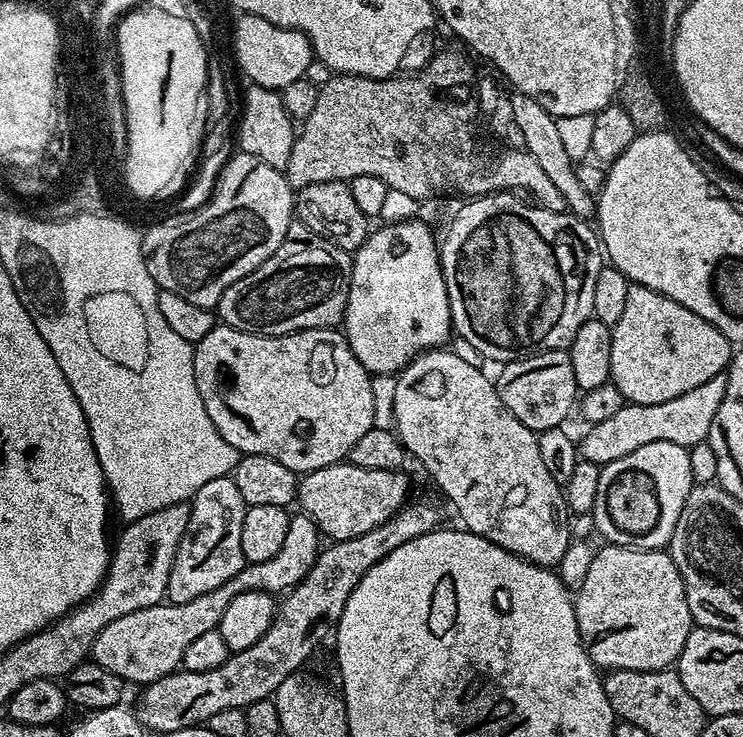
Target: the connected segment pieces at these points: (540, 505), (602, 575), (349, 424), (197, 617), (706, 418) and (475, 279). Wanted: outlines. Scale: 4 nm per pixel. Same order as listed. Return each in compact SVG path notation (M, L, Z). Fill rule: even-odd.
M448 348L432 349L416 356L397 375L398 379L394 384L392 392L392 414L394 416L394 430L403 442L405 451L420 462L421 466L428 472L435 484L440 487L441 492L452 502L457 514L460 516L467 531L476 533L487 541L494 542L495 545L502 546L507 552L514 553L532 564L544 567L555 567L571 544L571 523L568 511L567 500L563 494L563 487L554 482L547 471L546 464L542 459L540 441L537 433L532 432L528 427L523 426L510 410L506 410L505 403L499 398L495 383L490 376L483 374L481 367L474 367L470 362L458 355L454 350Z
M605 543L596 548L596 557L594 562L590 562L590 570L586 573L586 578L582 582L582 586L575 589L574 603L576 605L576 617L578 618L578 630L580 637L584 643L585 650L592 663L600 670L611 670L621 668L622 670L638 670L639 672L653 672L654 670L662 670L663 668L672 668L677 663L682 654L682 646L686 646L686 638L690 638L693 630L692 615L690 614L690 606L686 602L686 590L682 582L682 574L678 574L678 566L674 566L672 557L667 551L651 548L650 550L642 550L641 548L623 548L617 544Z
M220 322L210 330L210 334L206 334L206 338L194 345L194 382L198 382L198 394L202 394L206 414L210 414L210 422L214 422L218 434L222 434L222 438L226 438L226 442L230 442L230 446L234 446L243 455L269 456L274 458L274 462L282 462L282 466L297 474L322 470L331 464L347 461L350 450L354 450L354 442L358 442L358 438L362 438L362 434L366 434L366 430L377 423L376 392L372 389L372 380L373 377L362 366L362 362L354 358L343 331L336 328L311 328L285 336L255 336L249 332L234 330L230 325Z
M293 515L290 526L286 529L286 539L282 541L282 546L278 549L278 554L274 554L274 558L267 562L245 563L244 569L234 574L230 582L222 582L218 590L210 590L210 594L202 594L190 602L161 602L146 610L134 610L134 614L114 618L110 626L106 626L96 635L90 649L91 659L98 666L102 666L102 670L118 674L118 678L129 685L153 684L158 678L177 671L183 665L187 648L199 636L219 629L222 614L226 614L226 606L230 606L230 602L238 598L238 594L284 594L300 584L321 554L320 540L322 541L320 528L310 516Z
M721 374L686 394L678 394L678 398L670 398L670 402L625 403L624 408L614 414L614 418L606 418L606 422L591 425L587 429L589 432L584 437L579 437L579 459L603 466L618 458L626 458L626 454L639 450L642 446L650 446L650 442L674 442L686 449L705 443L714 422L714 414L718 414L718 406L722 406L727 382L727 375Z
M497 192L491 196L477 196L469 199L456 212L456 217L448 224L448 233L442 236L440 244L440 265L446 282L446 294L450 302L450 314L455 335L461 340L470 342L474 350L484 355L485 361L520 360L524 356L533 356L536 352L554 352L566 350L574 342L574 334L582 330L587 320L593 319L594 310L594 278L600 273L602 267L602 245L597 229L587 219L573 216L571 212L551 212L537 206L535 203L523 204L519 195L508 192Z

